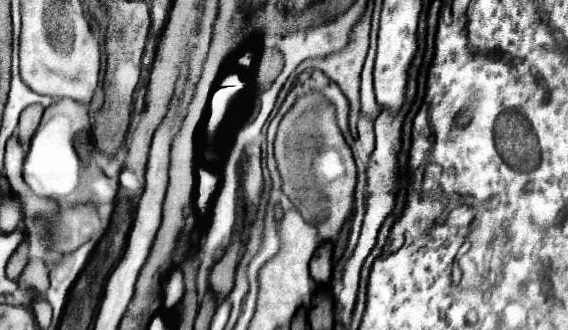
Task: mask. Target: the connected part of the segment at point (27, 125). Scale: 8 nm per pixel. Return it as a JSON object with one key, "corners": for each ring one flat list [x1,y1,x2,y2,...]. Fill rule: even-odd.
{"corners":[[28,105,28,107,20,113,20,121,18,121,16,135,18,135,18,139,20,139,20,143,22,143,24,149,28,147,30,135,34,135,34,131,36,131,36,127,38,127,38,119,42,117,42,111,44,111,42,105]]}

